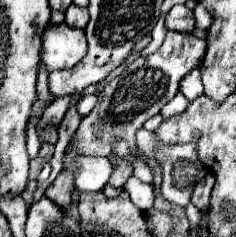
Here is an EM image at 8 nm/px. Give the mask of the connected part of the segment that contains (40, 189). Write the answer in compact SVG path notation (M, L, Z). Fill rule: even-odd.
M80 98L70 106L67 110L62 122L58 127L58 140L55 144L54 154L50 161L51 174L50 177L43 183L38 183L37 189L34 193L34 202L38 201L42 196L44 196L45 190L53 183L58 174L63 168L63 157L66 149L71 141L71 138L76 132L82 117L77 112L77 103Z

